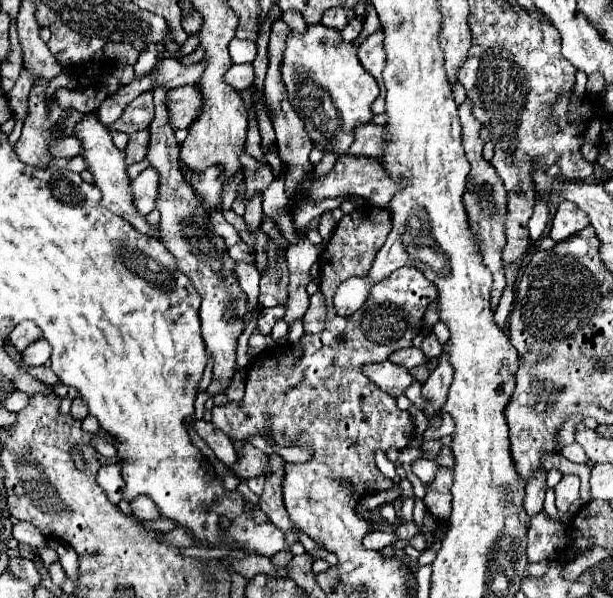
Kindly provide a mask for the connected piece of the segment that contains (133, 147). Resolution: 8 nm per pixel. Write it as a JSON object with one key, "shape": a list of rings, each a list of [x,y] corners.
{"shape":[[[147,129],[129,135],[129,143],[125,147],[125,163],[127,165],[133,165],[133,163],[143,161],[145,151],[147,151],[147,137],[149,137],[149,131]]]}

